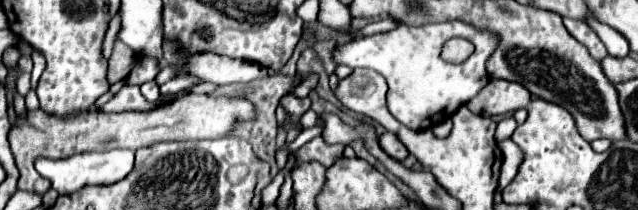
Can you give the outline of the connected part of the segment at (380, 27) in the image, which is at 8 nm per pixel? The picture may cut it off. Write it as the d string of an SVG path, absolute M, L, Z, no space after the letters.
M384 18L380 22L372 22L372 26L366 26L364 30L358 30L354 34L374 34L374 32L388 32L392 28L396 28L400 22L398 20L392 20L392 18Z

